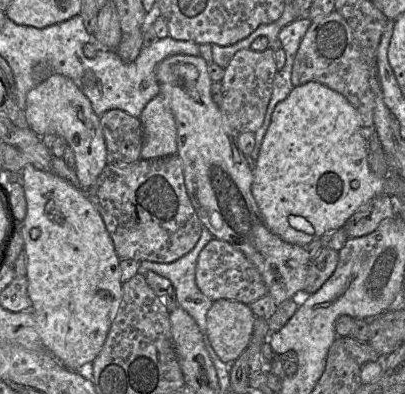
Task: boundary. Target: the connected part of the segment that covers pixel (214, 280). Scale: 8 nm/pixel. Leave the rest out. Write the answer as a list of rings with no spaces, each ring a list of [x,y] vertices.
[[[213,238],[199,253],[196,271],[196,285],[212,301],[227,299],[250,305],[267,295],[267,287],[255,265],[230,243]]]

